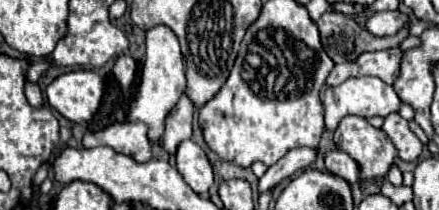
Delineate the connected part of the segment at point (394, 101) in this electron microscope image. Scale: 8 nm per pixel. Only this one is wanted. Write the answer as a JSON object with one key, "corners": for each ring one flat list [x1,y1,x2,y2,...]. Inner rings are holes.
{"corners":[[362,76,362,78,348,78,346,82,342,82,340,86,334,88,326,88,322,94,322,102,324,102,324,130,336,130,340,118,348,116,348,114,358,114,364,118,372,118,372,116,382,116,386,118,390,112,400,112,402,100,396,94,396,90,382,82,376,76]]}

